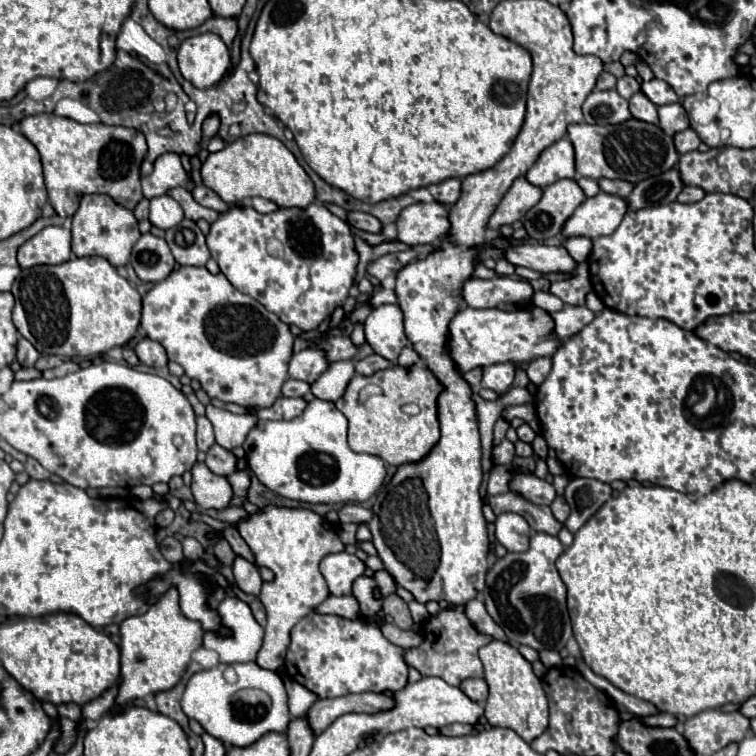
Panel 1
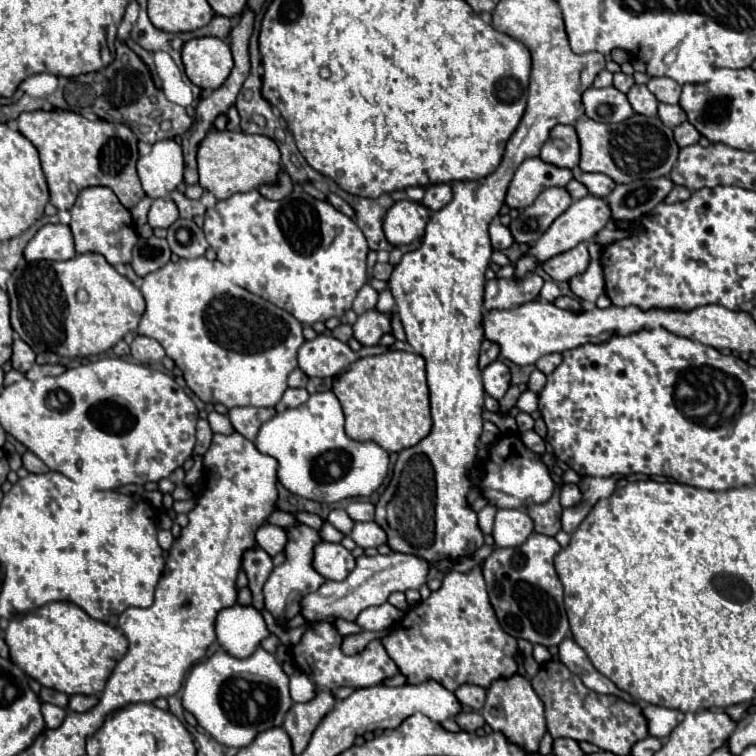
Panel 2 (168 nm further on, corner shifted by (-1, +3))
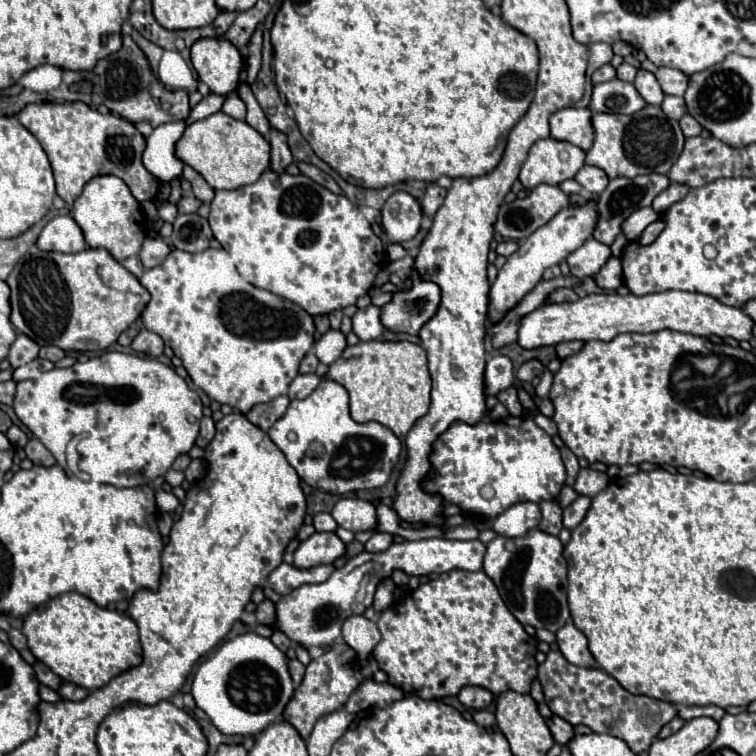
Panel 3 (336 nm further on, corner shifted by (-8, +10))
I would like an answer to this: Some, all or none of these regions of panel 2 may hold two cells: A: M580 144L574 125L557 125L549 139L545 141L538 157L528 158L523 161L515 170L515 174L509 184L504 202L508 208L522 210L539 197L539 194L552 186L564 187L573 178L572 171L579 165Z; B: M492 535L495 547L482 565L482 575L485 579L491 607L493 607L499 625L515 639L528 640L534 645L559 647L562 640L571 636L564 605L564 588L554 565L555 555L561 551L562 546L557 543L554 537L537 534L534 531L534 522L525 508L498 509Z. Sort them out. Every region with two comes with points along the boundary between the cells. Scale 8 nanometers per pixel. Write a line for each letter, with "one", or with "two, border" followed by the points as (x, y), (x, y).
A: two, border (537, 157), (547, 163), (570, 170)
B: two, border (534, 531), (522, 543), (514, 547), (495, 546)

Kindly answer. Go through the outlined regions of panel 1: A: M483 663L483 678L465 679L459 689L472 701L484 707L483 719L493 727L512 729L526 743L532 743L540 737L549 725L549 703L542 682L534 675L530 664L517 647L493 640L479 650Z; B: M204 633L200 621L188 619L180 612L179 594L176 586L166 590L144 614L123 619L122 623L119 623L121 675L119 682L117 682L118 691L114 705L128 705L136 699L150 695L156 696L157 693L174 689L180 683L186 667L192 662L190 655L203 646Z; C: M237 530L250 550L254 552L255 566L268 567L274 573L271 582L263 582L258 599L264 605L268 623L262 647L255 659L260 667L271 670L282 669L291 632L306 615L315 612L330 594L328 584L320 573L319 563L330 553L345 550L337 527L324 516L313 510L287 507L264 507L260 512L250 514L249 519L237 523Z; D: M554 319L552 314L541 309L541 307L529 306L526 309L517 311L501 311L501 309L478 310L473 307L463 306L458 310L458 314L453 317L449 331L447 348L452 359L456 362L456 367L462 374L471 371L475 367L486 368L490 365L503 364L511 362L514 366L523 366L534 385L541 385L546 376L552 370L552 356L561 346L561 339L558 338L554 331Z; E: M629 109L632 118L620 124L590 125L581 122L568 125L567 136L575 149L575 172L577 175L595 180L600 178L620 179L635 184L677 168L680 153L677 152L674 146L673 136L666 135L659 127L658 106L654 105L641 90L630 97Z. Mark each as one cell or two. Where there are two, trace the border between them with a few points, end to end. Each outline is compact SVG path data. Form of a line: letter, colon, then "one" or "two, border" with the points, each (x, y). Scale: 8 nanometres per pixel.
A: two, border (483, 678), (488, 687), (484, 706)
B: one
C: one
D: two, border (550, 358), (547, 355), (538, 356), (524, 367)
E: two, border (632, 118), (645, 120), (658, 124)

